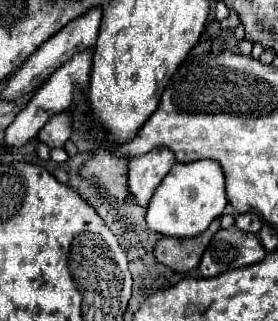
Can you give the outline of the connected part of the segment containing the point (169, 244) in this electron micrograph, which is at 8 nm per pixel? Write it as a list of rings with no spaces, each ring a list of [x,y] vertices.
[[[216,218],[206,232],[202,232],[200,236],[194,238],[168,238],[162,236],[158,240],[158,244],[154,246],[154,256],[160,264],[176,270],[176,272],[190,272],[198,266],[206,246],[210,244],[212,236],[220,230],[220,218]]]

